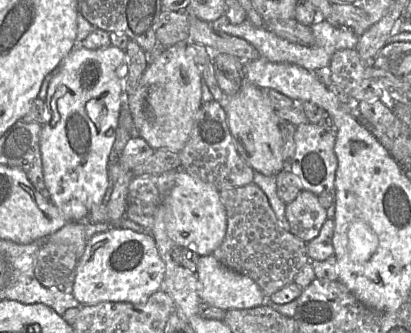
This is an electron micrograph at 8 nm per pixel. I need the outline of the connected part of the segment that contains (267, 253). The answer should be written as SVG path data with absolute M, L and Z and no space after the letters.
M253 182L220 191L227 215L226 235L213 256L227 268L253 279L268 299L276 291L294 282L300 269L310 262L307 243L285 231L277 220L268 197Z

